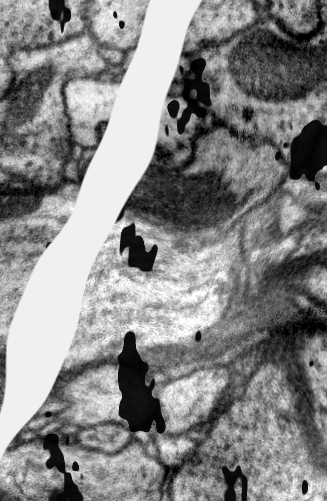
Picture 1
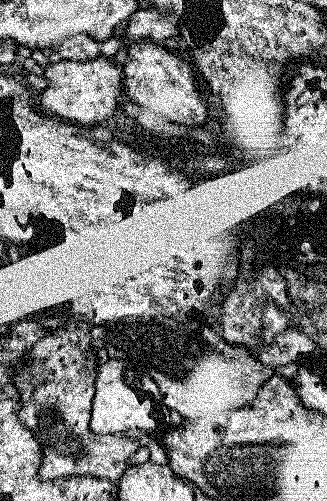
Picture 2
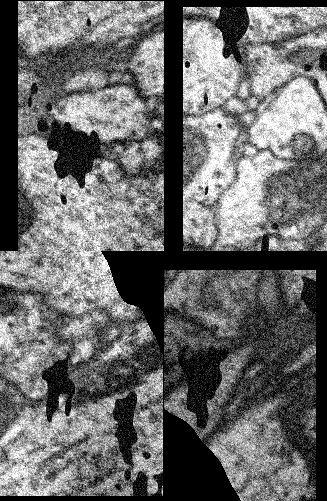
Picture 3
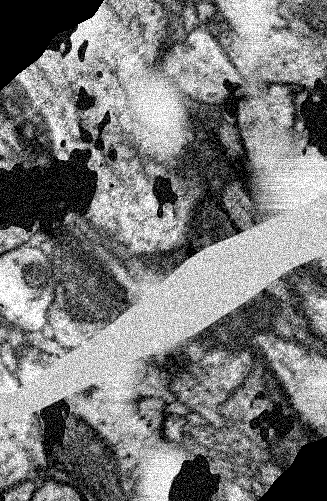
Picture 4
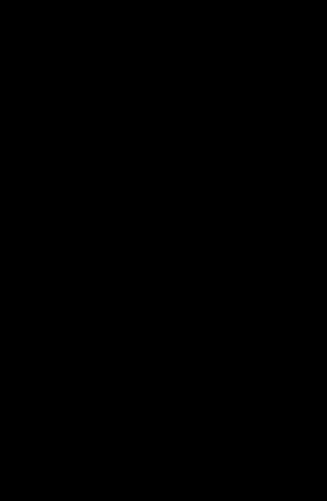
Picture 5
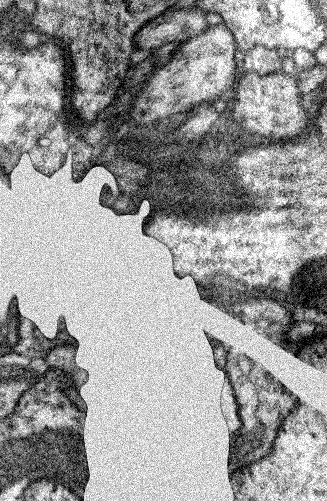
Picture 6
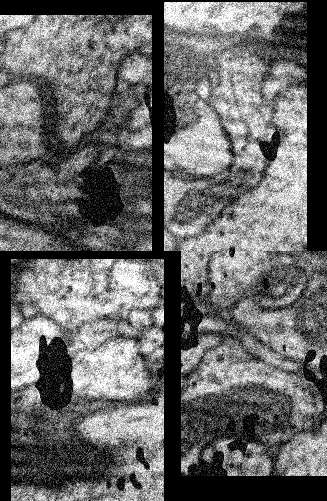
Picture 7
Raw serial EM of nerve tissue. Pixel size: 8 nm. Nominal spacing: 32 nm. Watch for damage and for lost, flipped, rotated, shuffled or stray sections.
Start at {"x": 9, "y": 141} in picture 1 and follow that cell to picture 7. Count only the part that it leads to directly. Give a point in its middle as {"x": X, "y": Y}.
{"x": 186, "y": 208}

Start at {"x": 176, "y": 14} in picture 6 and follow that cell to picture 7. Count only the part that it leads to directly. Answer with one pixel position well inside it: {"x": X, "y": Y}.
{"x": 135, "y": 70}

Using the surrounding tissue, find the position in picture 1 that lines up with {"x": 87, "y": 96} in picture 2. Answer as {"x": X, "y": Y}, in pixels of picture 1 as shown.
{"x": 113, "y": 388}

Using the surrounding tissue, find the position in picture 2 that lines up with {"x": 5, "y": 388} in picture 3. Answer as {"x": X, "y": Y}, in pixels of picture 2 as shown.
{"x": 100, "y": 346}

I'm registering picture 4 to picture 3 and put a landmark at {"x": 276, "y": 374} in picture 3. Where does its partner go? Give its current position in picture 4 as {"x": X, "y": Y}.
{"x": 289, "y": 306}

